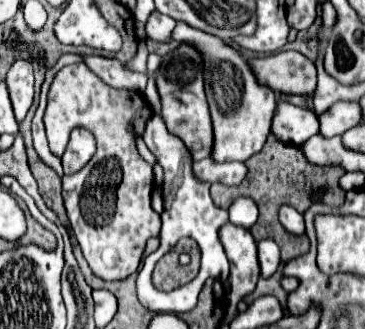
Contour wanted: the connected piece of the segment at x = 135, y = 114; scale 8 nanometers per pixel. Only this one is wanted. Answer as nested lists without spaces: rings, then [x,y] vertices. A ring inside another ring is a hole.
[[[85,63],[63,67],[55,75],[47,99],[49,99],[49,103],[47,103],[43,121],[45,121],[49,148],[54,155],[58,157],[63,155],[73,127],[89,129],[97,139],[97,153],[93,155],[93,161],[89,161],[77,175],[63,177],[65,209],[67,209],[67,217],[69,217],[71,229],[75,233],[75,239],[77,239],[91,271],[105,281],[125,279],[137,271],[147,239],[157,237],[159,229],[161,229],[161,219],[151,207],[153,167],[141,159],[141,155],[135,147],[135,139],[143,133],[145,123],[151,117],[151,109],[149,109],[147,101],[143,99],[143,95],[139,95],[135,91],[127,91],[127,89],[109,87]]]

